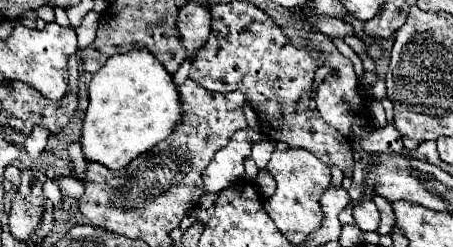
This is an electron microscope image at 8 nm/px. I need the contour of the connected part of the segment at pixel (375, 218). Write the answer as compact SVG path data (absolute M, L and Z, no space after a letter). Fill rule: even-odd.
M365 201L361 205L355 205L353 209L355 215L355 223L361 227L361 231L377 231L379 227L379 211L373 205L373 201Z

